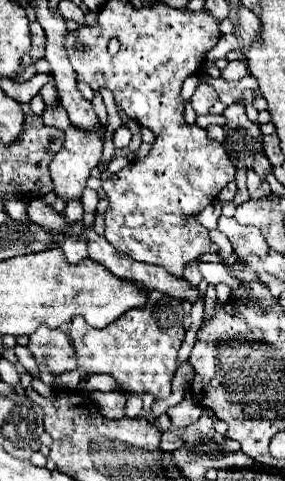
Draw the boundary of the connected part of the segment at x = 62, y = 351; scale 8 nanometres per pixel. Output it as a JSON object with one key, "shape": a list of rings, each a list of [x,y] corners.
{"shape":[[[47,326],[37,328],[37,332],[31,336],[29,350],[33,352],[37,364],[47,364],[53,374],[77,368],[75,350],[67,334],[61,330],[51,330]]]}

